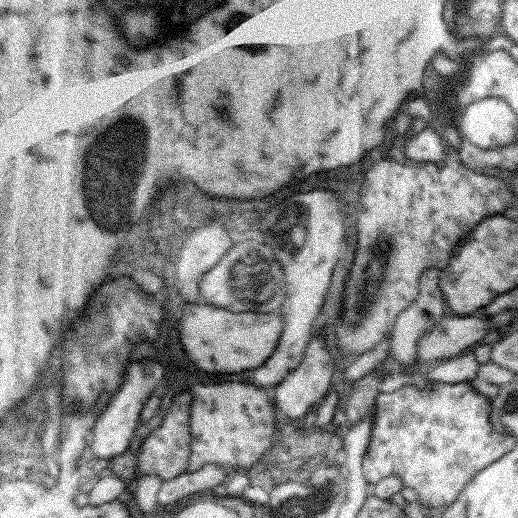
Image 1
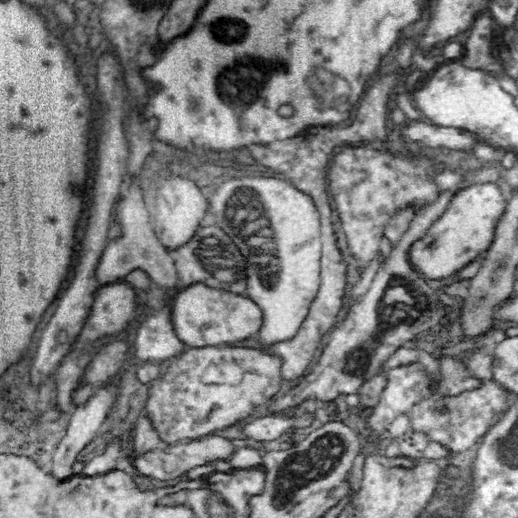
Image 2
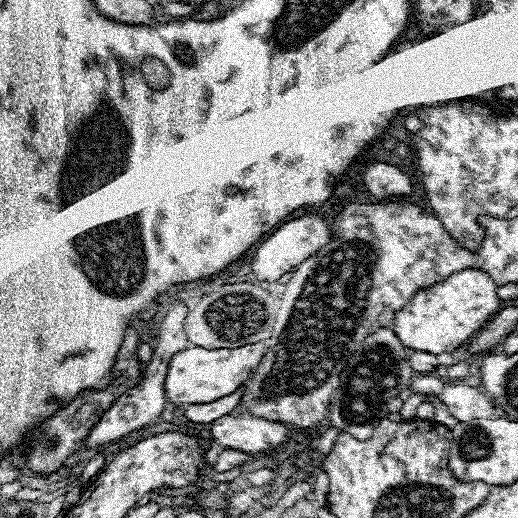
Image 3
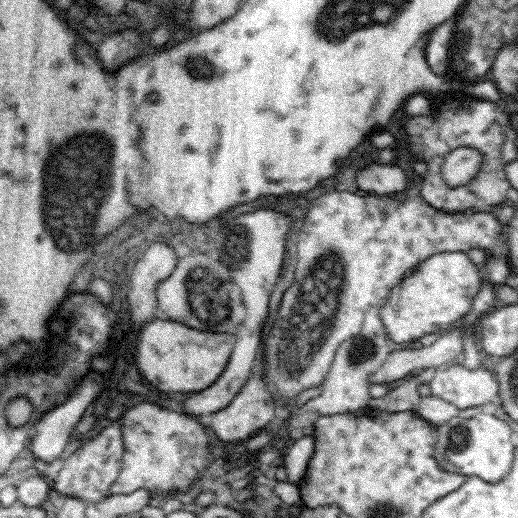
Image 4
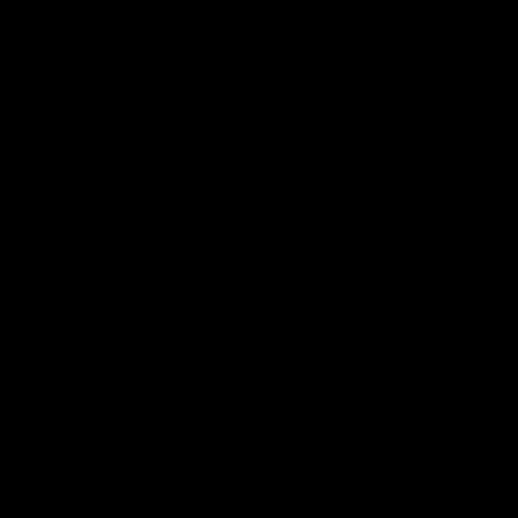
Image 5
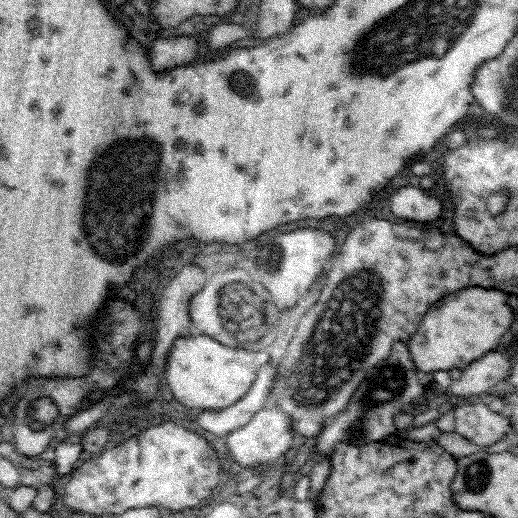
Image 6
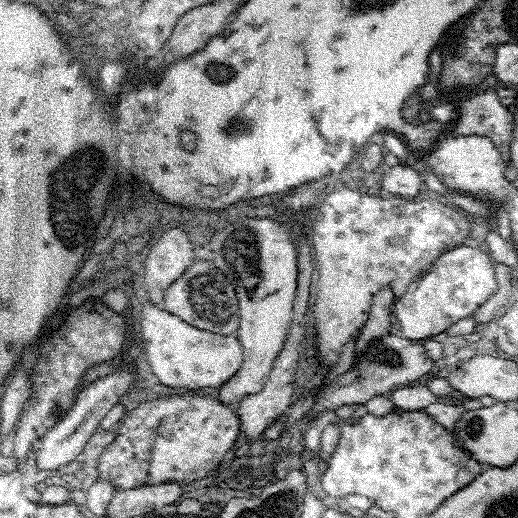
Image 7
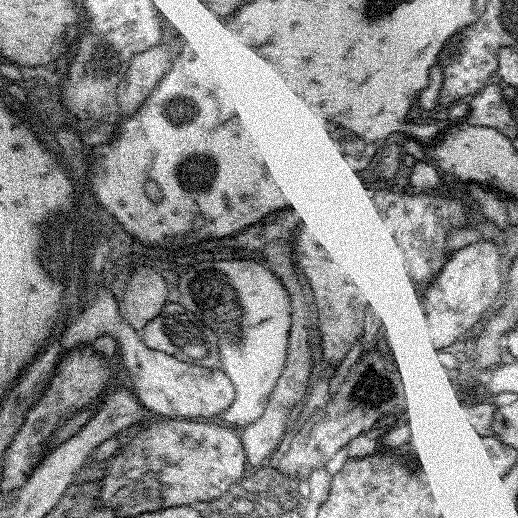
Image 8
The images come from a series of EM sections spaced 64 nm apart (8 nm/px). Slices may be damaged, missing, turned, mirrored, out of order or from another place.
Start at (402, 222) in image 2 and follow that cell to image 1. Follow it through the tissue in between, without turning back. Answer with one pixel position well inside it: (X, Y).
(422, 317)

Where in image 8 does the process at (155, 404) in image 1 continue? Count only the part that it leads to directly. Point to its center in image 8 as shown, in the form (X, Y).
(104, 452)

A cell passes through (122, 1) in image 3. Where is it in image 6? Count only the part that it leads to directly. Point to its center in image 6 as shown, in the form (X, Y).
(166, 56)

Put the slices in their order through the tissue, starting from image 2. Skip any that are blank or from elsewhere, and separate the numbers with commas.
2, 8, 7, 1, 4, 6, 3

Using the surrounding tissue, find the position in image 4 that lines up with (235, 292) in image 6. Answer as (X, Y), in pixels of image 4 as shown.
(203, 275)

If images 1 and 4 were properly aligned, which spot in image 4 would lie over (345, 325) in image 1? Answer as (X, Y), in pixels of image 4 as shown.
(289, 359)

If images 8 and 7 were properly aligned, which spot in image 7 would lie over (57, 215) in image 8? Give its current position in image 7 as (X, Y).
(80, 167)

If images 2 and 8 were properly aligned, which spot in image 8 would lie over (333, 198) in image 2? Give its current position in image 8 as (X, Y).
(307, 271)

